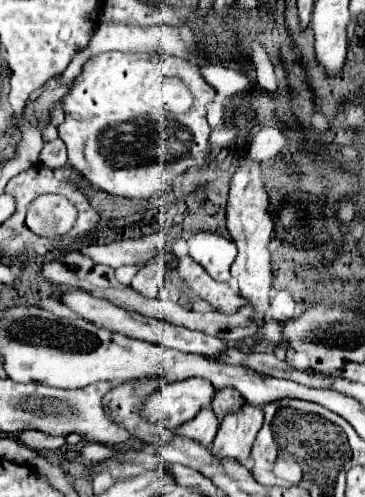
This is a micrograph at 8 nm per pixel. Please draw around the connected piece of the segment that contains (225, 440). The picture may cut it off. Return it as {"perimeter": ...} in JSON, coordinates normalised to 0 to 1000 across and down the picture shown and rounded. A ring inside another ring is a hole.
{"perimeter":[[[679,809],[658,829],[630,829],[614,837],[592,885],[581,893],[581,913],[597,922],[647,922],[674,926],[685,918],[696,881],[718,861],[723,829],[712,821],[685,817]]]}

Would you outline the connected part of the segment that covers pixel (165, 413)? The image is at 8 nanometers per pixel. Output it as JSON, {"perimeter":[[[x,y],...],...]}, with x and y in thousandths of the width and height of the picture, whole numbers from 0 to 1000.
{"perimeter":[[[488,765],[438,777],[416,797],[405,797],[405,805],[395,805],[395,813],[384,813],[384,825],[416,853],[449,861],[466,861],[466,853],[493,857],[526,845],[553,817],[575,817],[581,793],[586,777],[570,765]]]}

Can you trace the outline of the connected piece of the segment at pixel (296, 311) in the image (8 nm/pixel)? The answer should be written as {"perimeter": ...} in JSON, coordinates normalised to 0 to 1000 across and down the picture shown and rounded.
{"perimeter":[[[756,588],[740,604],[740,620],[734,632],[745,644],[756,648],[778,648],[795,640],[811,640],[827,632],[827,620],[805,608],[805,600],[789,588]]]}

